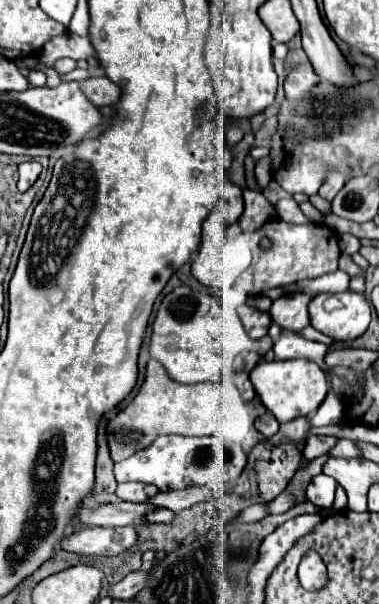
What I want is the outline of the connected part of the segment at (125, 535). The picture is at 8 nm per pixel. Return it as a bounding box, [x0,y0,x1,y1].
[59,527,137,557]

